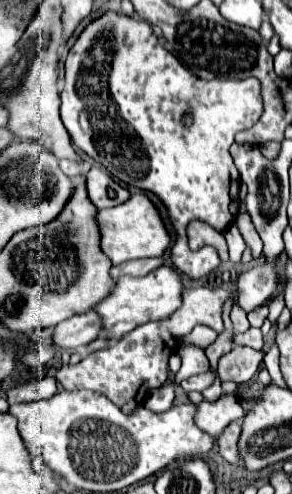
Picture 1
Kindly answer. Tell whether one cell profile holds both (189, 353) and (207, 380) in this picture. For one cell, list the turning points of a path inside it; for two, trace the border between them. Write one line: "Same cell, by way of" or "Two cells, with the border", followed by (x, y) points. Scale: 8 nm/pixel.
Two cells, with the border (177, 384), (179, 384), (182, 380), (191, 378), (192, 376), (203, 374), (211, 368)

